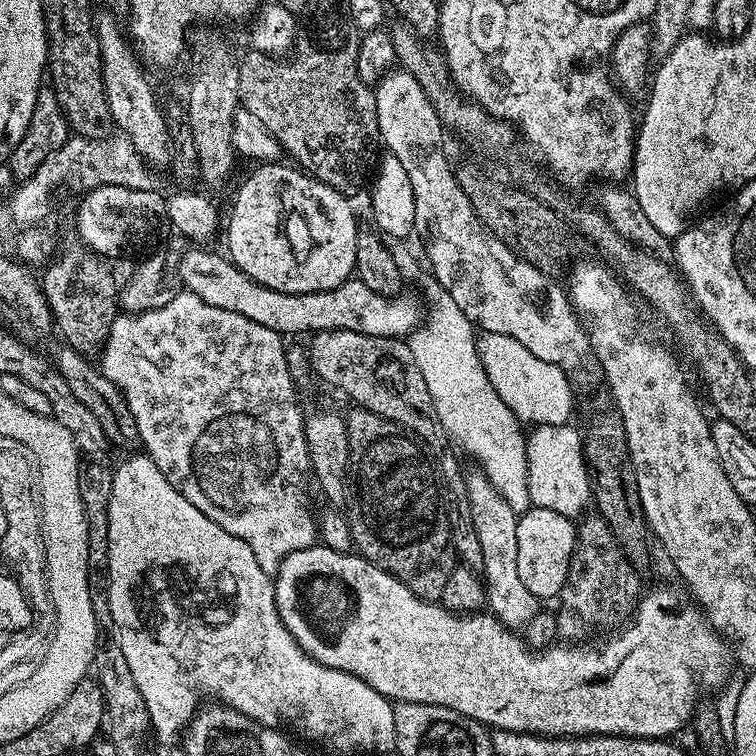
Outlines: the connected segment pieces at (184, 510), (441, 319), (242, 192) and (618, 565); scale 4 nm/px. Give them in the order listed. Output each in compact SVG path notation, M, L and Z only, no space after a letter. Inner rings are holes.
M146 454L139 455L126 457L120 465L115 465L112 473L113 489L109 504L108 593L110 594L110 614L114 614L114 626L120 631L118 642L122 642L122 654L130 665L130 675L138 685L138 691L142 693L142 702L146 702L148 722L154 736L157 736L164 746L175 745L178 737L187 729L189 720L196 715L198 705L201 703L200 696L208 696L204 698L215 698L219 703L227 704L229 708L246 714L246 718L267 728L279 728L309 745L321 744L328 752L389 751L391 753L396 747L393 701L378 694L378 690L366 686L362 678L349 672L327 668L322 666L322 662L307 656L302 646L294 642L290 630L286 630L278 614L278 606L274 598L274 583L270 579L270 573L262 570L262 566L258 566L258 558L254 558L254 550L250 550L250 546L246 546L242 538L234 538L234 534L222 530L218 522L206 518L206 514L198 510L198 506L186 502L186 498L182 498L182 494L178 494L178 490L174 490L174 486L166 482L166 474L162 474L162 470L154 466L152 459Z
M417 230L402 237L387 237L385 244L393 255L401 281L416 280L424 296L423 303L431 306L425 320L412 330L408 343L443 428L451 441L460 442L461 448L477 460L485 479L495 486L510 508L517 514L526 512L531 507L527 488L527 437L522 432L521 421L490 384L477 352L475 325L458 309L454 298L435 276L428 272L422 274L426 254Z
M264 162L240 184L232 213L228 216L228 252L231 263L244 271L254 282L275 292L311 296L318 290L330 290L345 284L356 266L356 233L358 223L352 213L349 197L315 180L291 163Z
M599 514L585 515L576 530L576 545L566 574L566 582L558 597L560 608L555 609L556 630L564 638L580 638L587 628L604 624L607 620L627 617L634 602L642 595L641 573L623 552L608 523Z

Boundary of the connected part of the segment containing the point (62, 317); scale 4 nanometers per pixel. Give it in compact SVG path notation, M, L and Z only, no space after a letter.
M73 242L61 256L60 253L53 255L50 263L43 269L45 270L44 276L42 275L44 297L52 311L55 327L64 335L63 343L89 358L104 351L110 326L118 315L118 282L116 284L116 276L112 273L112 264L113 261L109 257L99 256L91 248L79 242Z

